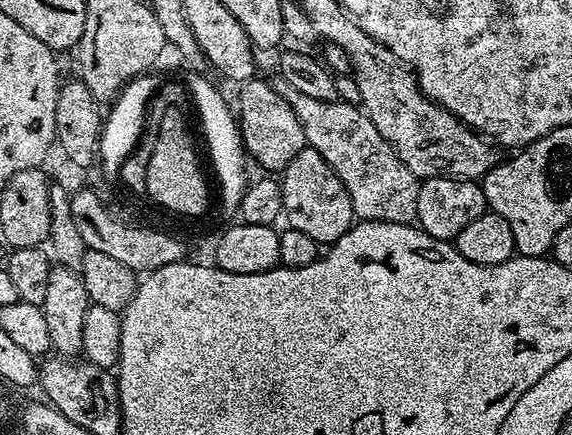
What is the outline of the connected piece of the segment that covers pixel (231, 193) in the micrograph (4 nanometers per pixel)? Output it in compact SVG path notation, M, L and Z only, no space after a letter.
M191 71L187 75L187 87L197 107L207 147L213 154L213 167L221 189L221 205L225 214L234 216L239 210L249 182L249 176L247 176L249 161L240 135L238 118L232 108L230 111L224 97L213 87L206 74Z

